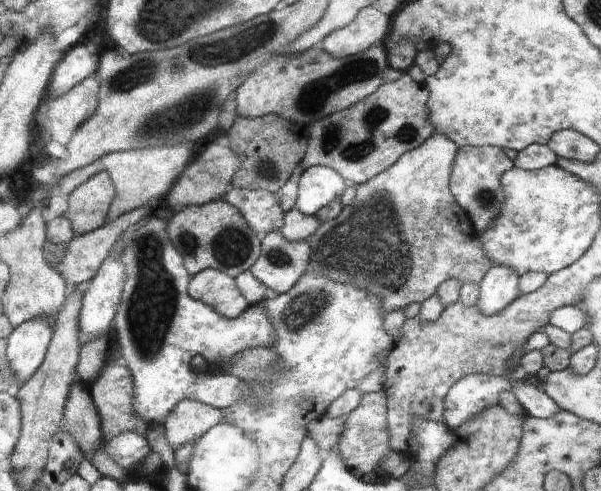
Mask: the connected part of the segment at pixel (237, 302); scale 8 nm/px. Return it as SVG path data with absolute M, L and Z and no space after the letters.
M203 269L191 276L188 293L193 299L213 306L228 318L237 318L249 308L248 299L243 298L236 279L223 270Z

